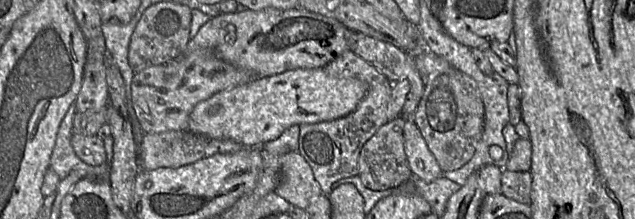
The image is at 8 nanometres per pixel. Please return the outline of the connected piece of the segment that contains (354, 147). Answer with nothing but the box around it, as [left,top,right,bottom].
[297,50,392,196]

